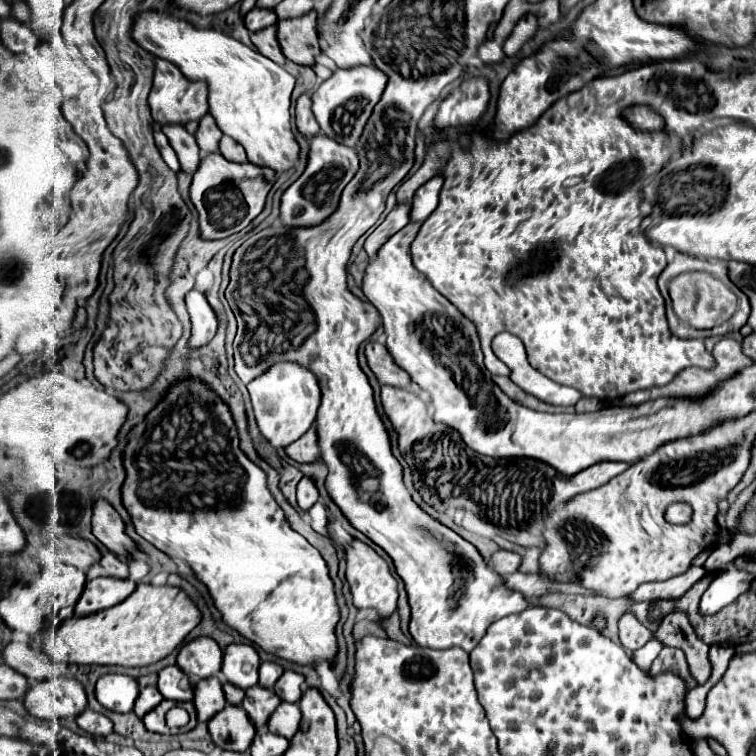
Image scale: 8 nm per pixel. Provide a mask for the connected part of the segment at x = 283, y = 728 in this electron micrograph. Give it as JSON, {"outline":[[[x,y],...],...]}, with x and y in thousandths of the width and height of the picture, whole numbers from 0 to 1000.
{"outline":[[[376,930],[365,935],[365,940],[360,943],[360,948],[354,951],[354,967],[368,970],[378,978],[384,978],[397,959],[397,938],[392,930]]]}

